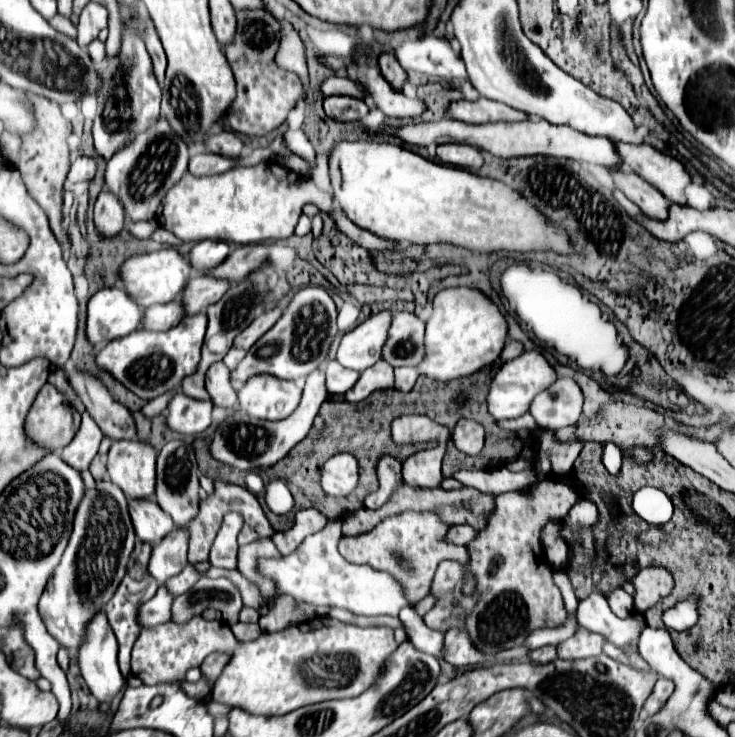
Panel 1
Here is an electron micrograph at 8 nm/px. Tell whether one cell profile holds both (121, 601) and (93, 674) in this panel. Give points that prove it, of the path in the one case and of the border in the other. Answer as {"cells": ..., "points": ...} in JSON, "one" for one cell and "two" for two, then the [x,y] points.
{"cells":"two","points":[[105,609],[108,622],[118,641],[119,652],[117,661],[119,669],[122,676],[126,679]]}

